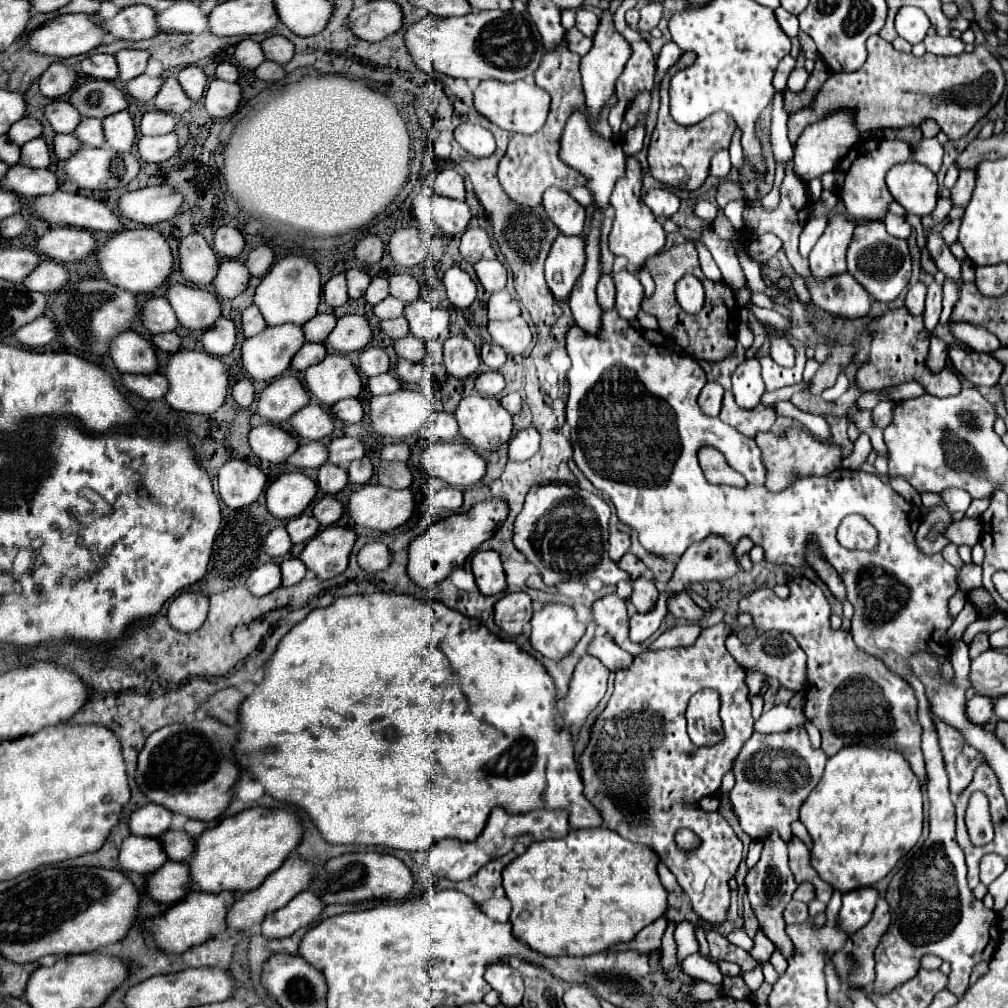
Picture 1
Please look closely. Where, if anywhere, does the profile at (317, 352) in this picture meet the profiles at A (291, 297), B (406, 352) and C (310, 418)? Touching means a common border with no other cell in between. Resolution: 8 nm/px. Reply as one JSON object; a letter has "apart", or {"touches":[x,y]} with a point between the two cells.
{"A":"apart","B":"apart","C":"apart"}

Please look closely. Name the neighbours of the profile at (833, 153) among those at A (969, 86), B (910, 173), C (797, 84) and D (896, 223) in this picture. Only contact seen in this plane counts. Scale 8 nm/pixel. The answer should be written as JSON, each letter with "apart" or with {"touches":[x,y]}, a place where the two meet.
{"A":{"touches":[831,111]},"B":"apart","C":"apart","D":"apart"}

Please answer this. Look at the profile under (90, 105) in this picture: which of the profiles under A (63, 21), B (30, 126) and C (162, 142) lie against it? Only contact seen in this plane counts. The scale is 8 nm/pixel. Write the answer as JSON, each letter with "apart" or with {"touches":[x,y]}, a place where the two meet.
{"A":"apart","B":"apart","C":"apart"}

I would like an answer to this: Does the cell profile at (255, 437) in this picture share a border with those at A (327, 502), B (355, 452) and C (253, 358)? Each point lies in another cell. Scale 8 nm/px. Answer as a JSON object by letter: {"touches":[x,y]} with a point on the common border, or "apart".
{"A":"apart","B":"apart","C":"apart"}

